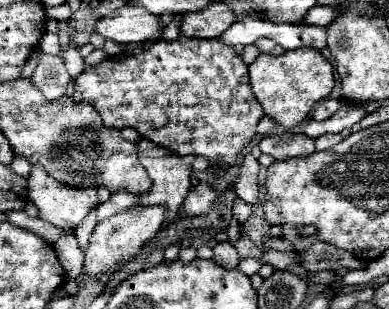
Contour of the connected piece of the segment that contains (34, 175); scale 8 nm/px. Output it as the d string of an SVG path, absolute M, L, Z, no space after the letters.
M33 166L29 172L27 196L39 208L39 218L51 222L57 228L65 228L65 230L75 230L79 226L79 222L87 216L87 212L99 204L95 188L77 190L75 186L61 186L61 182L53 180L51 174L45 174L45 170L41 170L41 166Z

